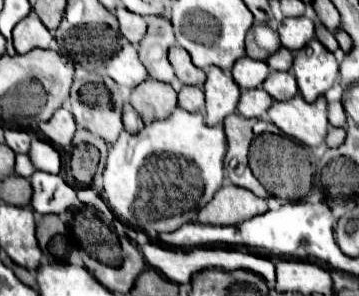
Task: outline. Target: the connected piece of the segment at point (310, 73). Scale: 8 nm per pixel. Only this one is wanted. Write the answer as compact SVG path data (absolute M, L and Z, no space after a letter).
M311 39L307 47L293 53L293 73L299 85L299 91L307 103L313 103L317 97L325 95L339 79L339 69L335 55L327 51L317 39Z

